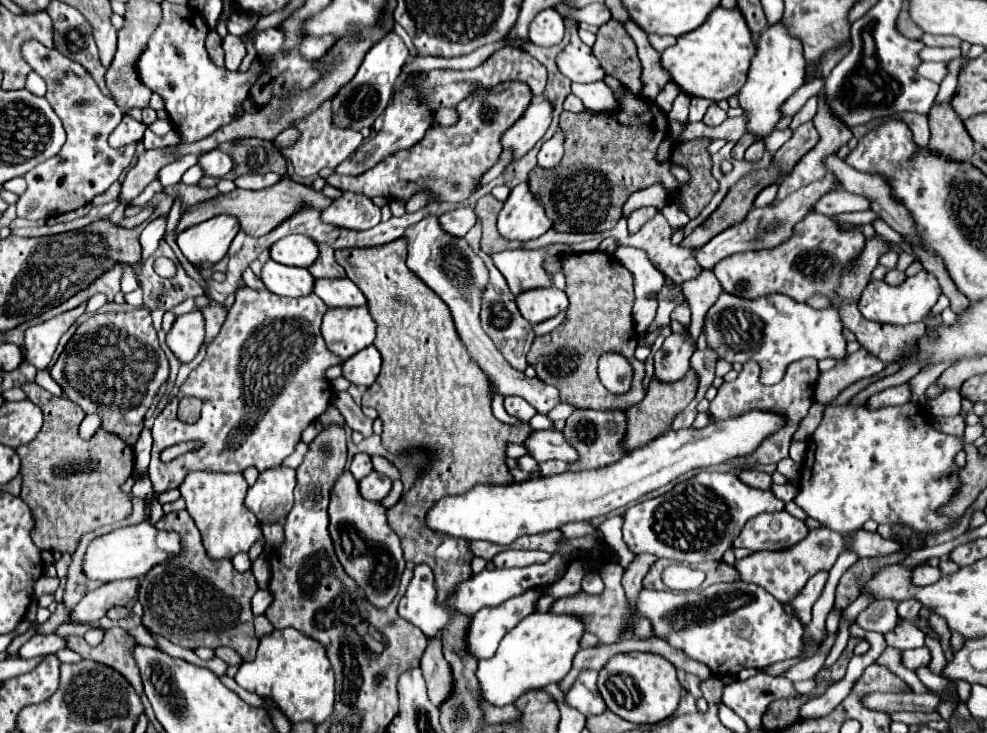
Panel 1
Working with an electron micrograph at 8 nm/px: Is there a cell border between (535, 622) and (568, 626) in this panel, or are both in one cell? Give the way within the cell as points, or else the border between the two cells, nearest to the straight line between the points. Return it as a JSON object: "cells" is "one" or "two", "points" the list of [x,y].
{"cells":"one","points":[[565,632]]}

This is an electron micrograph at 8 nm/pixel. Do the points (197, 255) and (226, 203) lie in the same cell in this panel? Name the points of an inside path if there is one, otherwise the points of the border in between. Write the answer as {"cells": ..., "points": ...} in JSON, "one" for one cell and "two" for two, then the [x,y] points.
{"cells":"two","points":[[178,235],[191,226],[203,223],[221,214],[237,217],[241,230]]}

